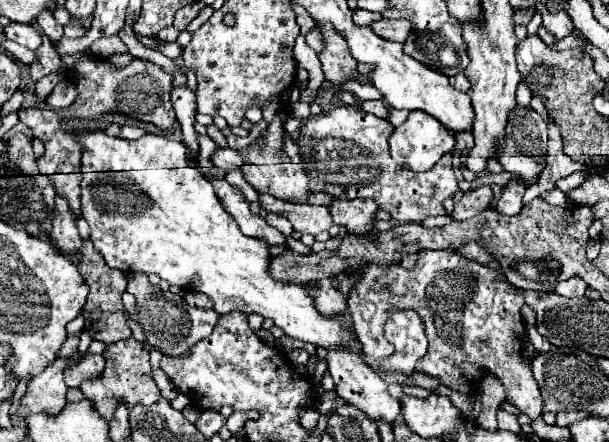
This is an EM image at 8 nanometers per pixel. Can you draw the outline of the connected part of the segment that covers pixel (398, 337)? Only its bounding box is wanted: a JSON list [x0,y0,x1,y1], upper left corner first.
[75,128,427,378]

